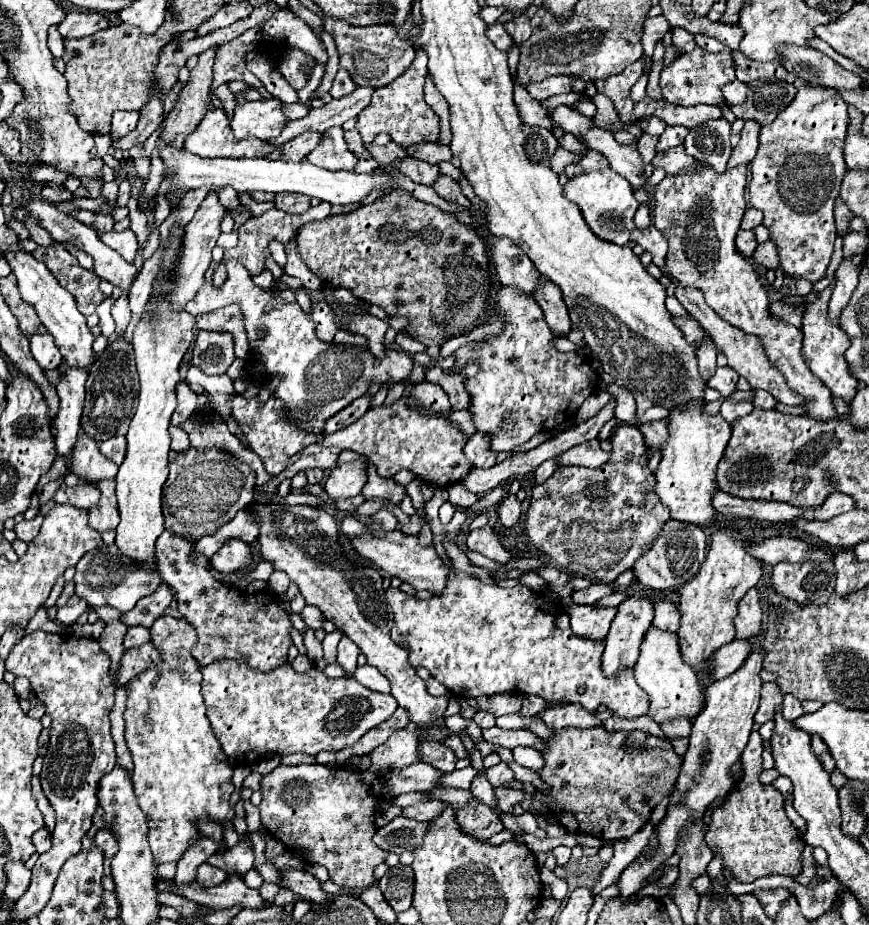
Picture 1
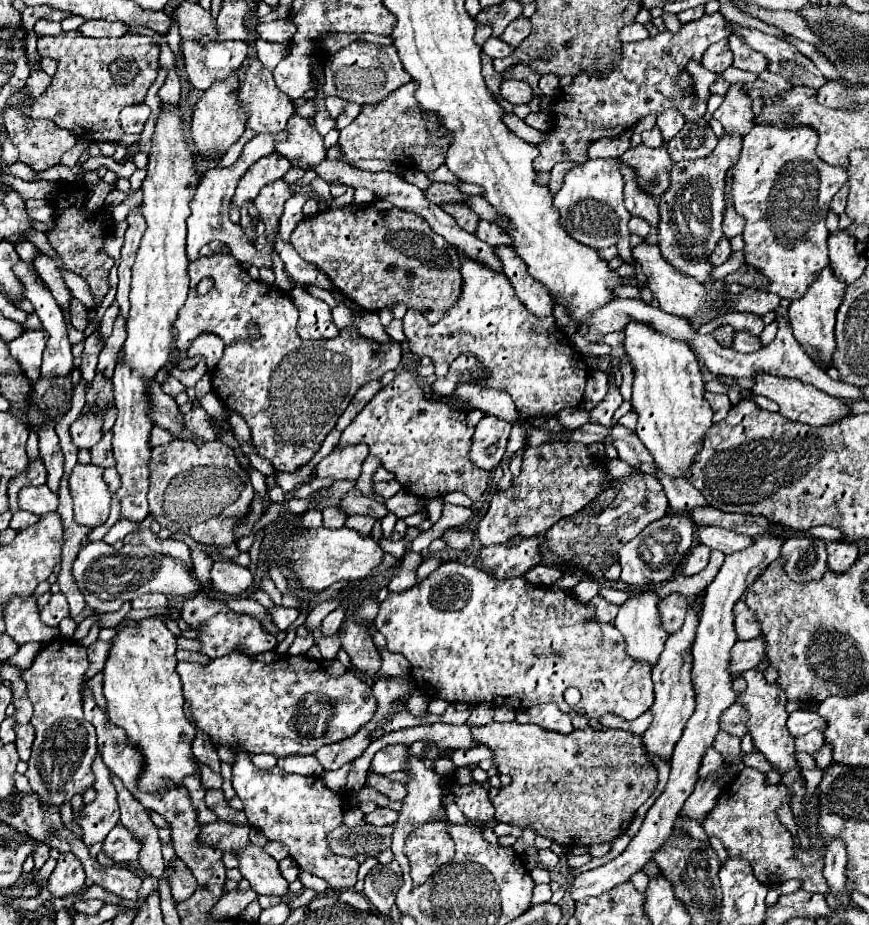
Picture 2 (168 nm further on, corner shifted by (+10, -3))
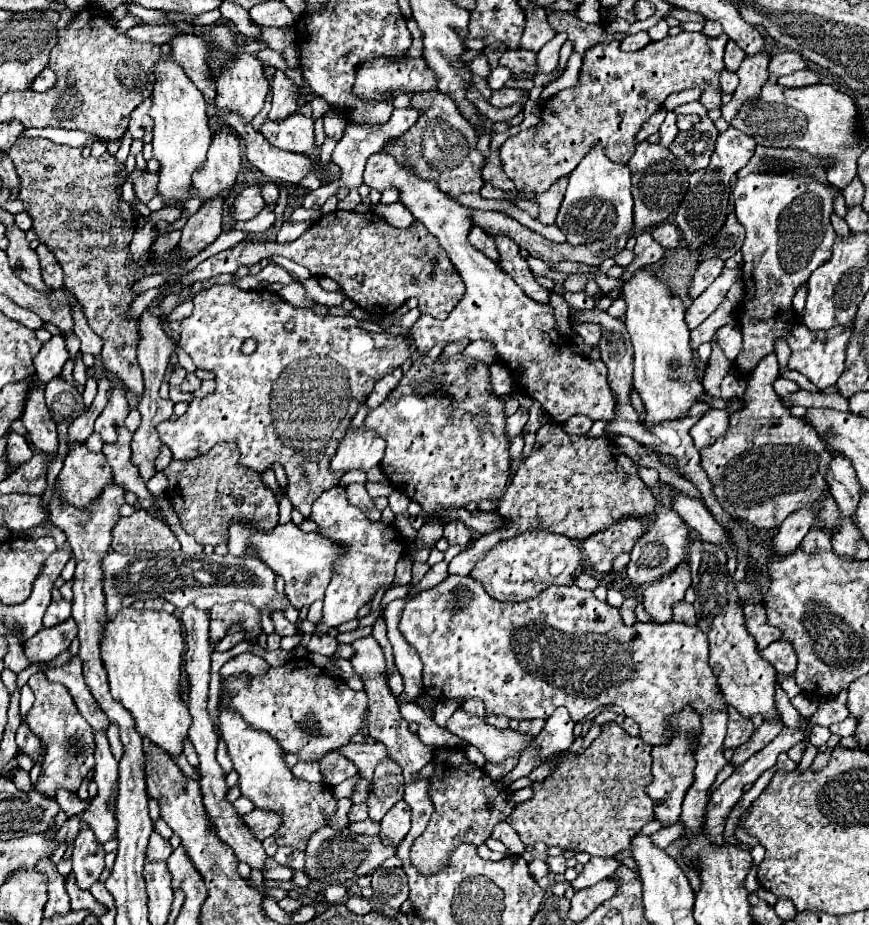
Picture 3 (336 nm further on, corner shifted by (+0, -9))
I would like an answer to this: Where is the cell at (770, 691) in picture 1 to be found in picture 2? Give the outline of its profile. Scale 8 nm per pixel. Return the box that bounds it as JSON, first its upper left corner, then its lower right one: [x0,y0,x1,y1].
[721,704,749,736]

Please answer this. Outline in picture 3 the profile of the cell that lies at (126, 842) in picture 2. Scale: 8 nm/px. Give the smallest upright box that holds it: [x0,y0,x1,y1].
[147,832,173,860]

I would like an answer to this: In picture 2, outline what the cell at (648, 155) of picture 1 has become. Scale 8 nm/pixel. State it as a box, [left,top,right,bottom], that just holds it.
[641,126,663,148]

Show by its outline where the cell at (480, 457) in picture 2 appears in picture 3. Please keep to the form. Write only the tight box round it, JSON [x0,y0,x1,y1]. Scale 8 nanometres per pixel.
[507,406,529,438]

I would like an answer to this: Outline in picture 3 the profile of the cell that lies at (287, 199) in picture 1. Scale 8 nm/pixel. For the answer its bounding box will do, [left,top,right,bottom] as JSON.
[261,182,279,204]

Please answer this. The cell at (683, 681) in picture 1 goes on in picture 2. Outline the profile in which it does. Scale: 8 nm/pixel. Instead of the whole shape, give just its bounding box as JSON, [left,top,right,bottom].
[615,592,667,668]

